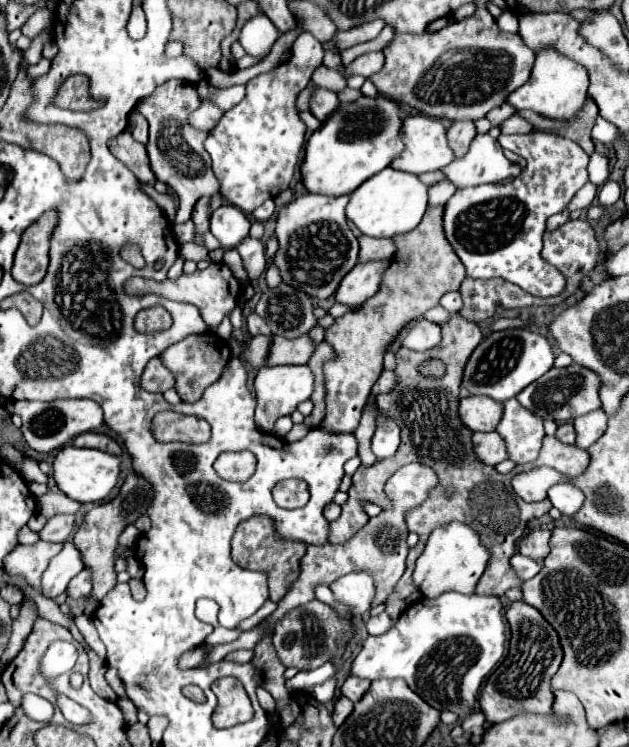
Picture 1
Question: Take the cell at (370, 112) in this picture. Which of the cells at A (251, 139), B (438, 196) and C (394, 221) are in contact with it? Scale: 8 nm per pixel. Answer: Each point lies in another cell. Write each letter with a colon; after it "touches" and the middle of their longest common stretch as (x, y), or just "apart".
A: touches (301, 156)
B: apart
C: touches (369, 177)

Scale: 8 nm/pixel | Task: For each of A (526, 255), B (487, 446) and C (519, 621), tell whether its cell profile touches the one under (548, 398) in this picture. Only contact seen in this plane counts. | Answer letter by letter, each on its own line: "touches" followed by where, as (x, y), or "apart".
A: apart
B: apart
C: apart

